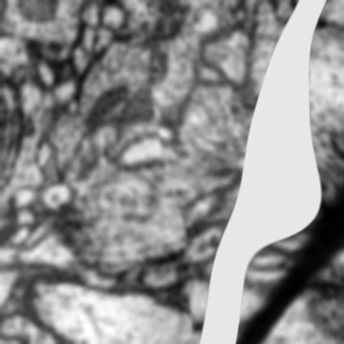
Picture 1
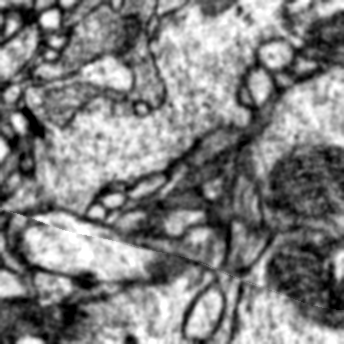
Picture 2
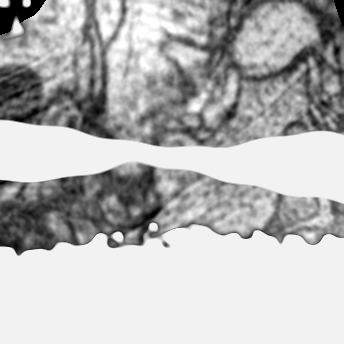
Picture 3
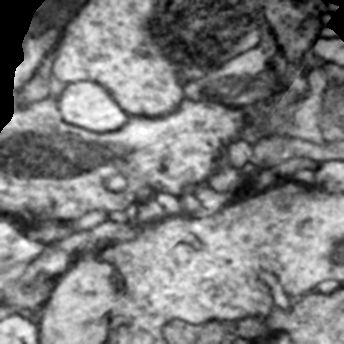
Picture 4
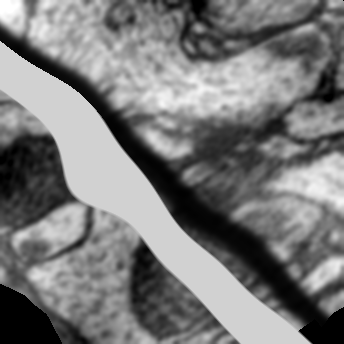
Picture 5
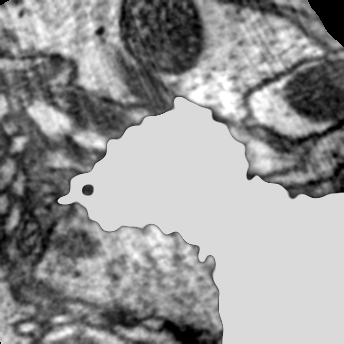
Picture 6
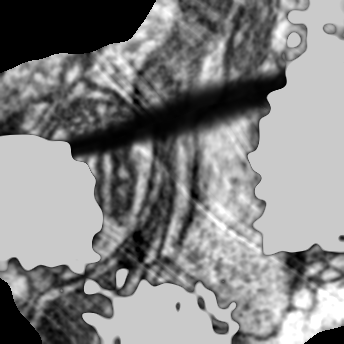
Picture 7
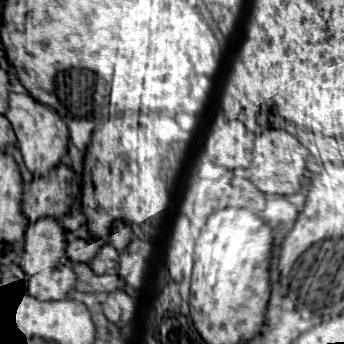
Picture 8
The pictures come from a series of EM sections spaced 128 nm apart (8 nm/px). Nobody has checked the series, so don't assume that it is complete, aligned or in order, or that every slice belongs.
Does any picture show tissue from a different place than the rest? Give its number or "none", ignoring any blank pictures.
8

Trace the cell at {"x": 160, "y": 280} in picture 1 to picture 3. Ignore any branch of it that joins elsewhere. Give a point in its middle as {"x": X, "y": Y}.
{"x": 215, "y": 114}

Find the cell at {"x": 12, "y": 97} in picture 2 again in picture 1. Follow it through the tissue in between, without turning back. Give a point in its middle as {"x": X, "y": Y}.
{"x": 46, "y": 151}

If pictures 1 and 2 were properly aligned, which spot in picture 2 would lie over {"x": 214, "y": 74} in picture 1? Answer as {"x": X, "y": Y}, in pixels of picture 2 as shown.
{"x": 169, "y": 36}

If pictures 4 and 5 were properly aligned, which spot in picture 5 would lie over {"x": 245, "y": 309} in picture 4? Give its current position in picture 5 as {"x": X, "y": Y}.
{"x": 160, "y": 45}

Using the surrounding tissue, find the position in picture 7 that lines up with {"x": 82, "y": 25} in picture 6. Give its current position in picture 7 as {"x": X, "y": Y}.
{"x": 165, "y": 61}

